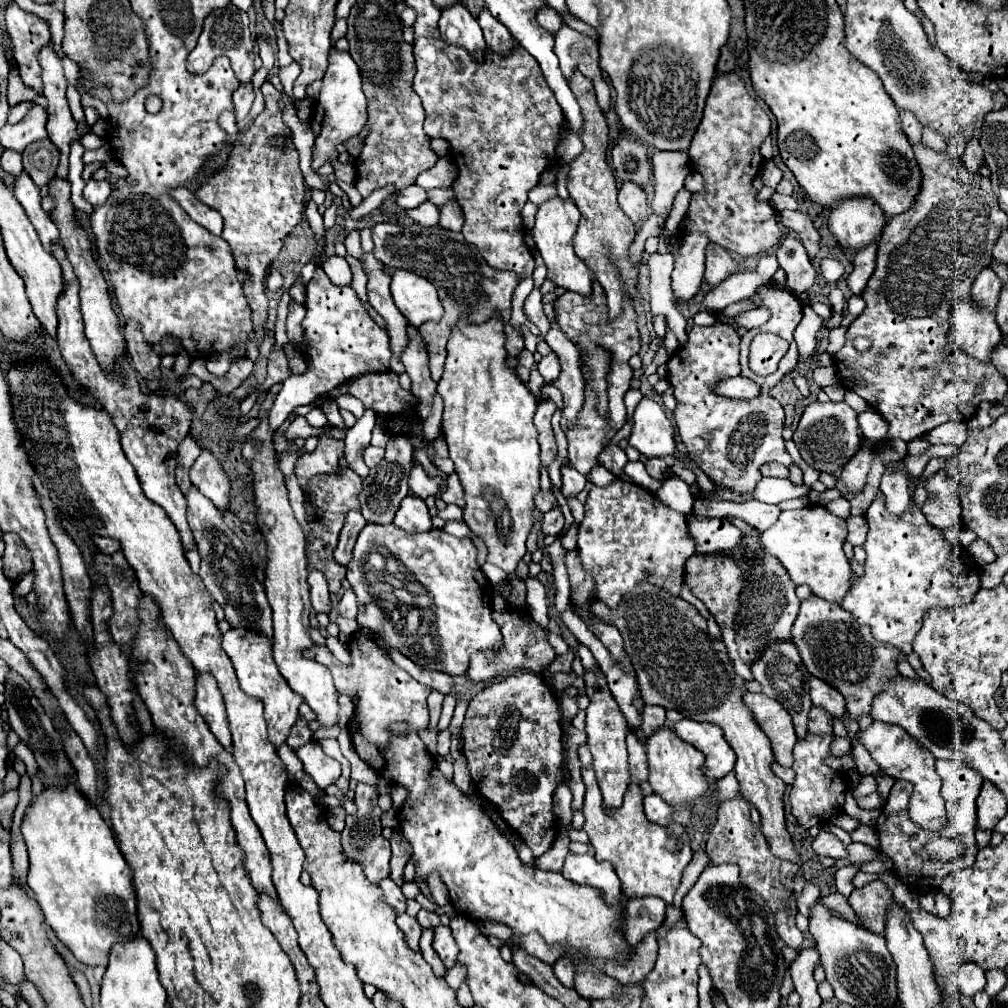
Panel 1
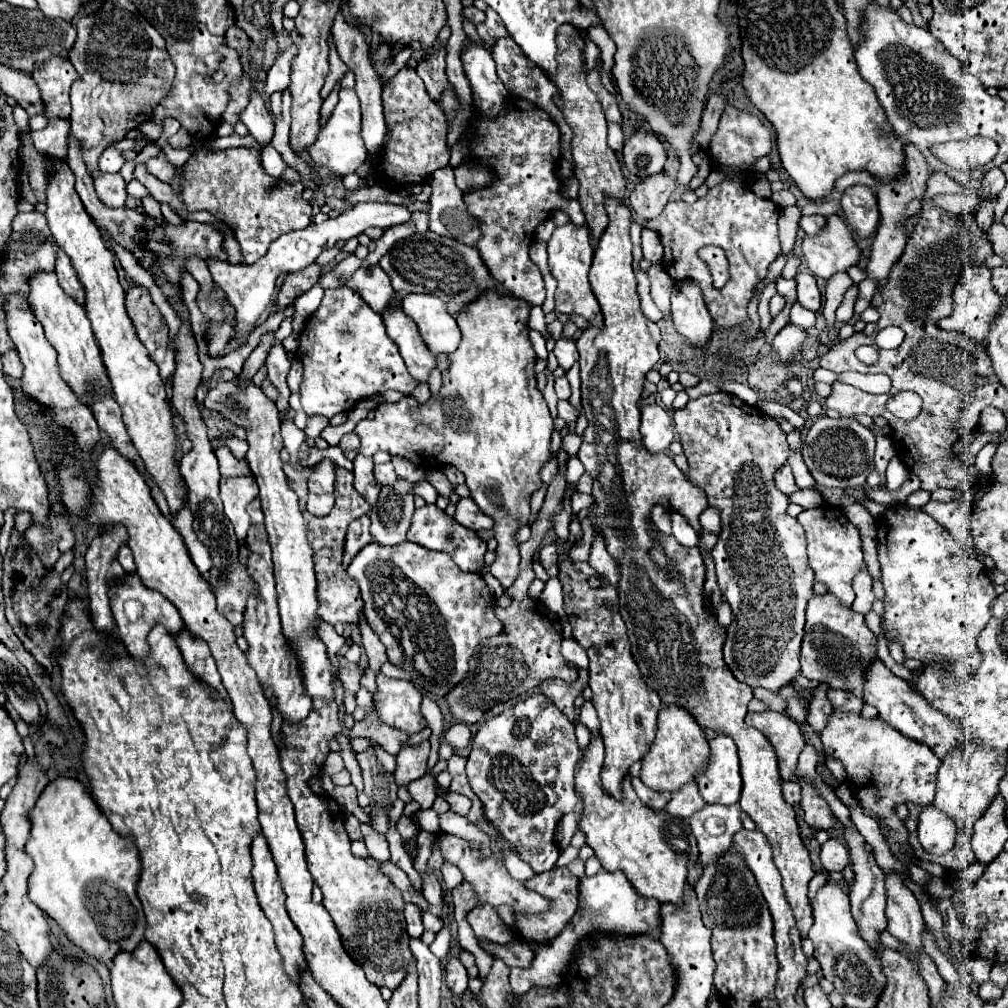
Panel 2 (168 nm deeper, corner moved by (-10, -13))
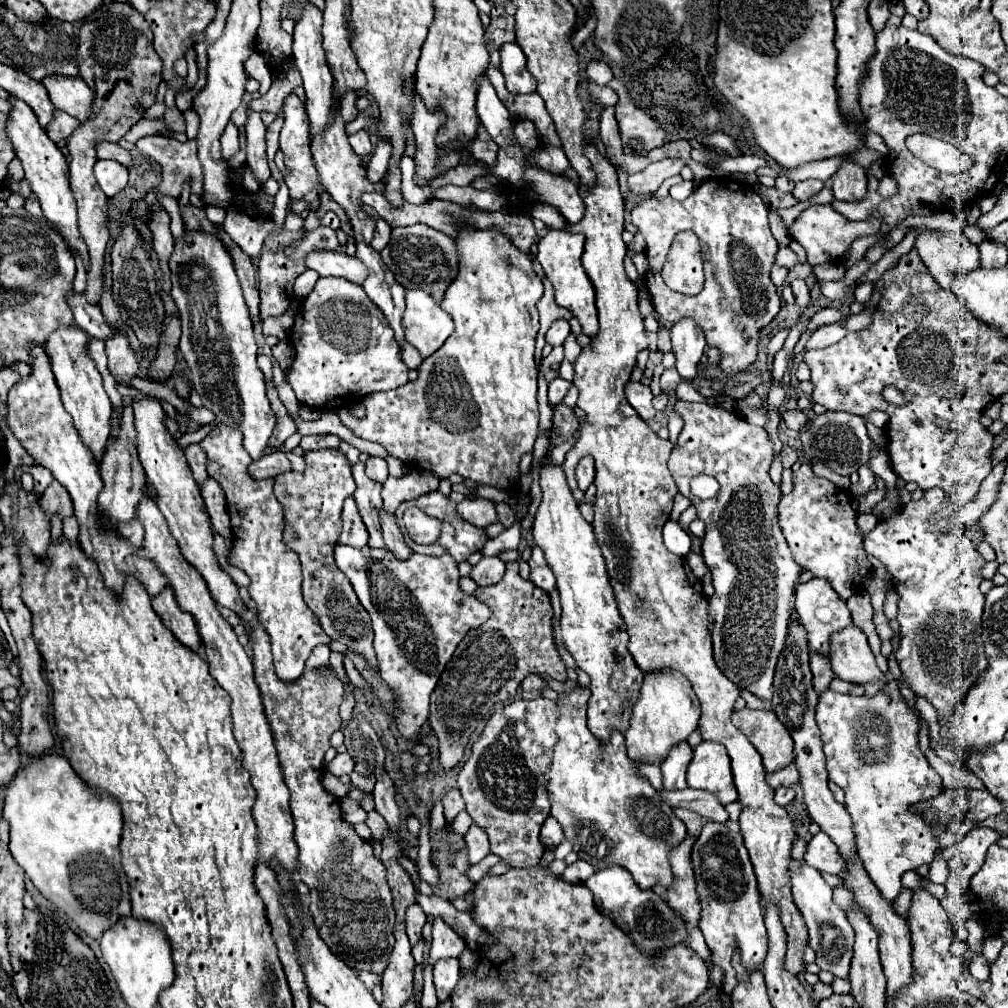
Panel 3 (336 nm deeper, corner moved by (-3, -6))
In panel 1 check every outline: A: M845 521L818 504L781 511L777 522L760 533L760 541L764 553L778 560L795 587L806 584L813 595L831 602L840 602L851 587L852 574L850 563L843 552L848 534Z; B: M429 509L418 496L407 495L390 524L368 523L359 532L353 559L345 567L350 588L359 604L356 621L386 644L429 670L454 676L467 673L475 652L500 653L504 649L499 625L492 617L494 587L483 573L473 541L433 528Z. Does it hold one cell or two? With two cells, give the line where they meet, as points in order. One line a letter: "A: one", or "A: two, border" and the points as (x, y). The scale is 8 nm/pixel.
A: one
B: two, border (391, 523), (407, 532), (427, 531), (433, 528)

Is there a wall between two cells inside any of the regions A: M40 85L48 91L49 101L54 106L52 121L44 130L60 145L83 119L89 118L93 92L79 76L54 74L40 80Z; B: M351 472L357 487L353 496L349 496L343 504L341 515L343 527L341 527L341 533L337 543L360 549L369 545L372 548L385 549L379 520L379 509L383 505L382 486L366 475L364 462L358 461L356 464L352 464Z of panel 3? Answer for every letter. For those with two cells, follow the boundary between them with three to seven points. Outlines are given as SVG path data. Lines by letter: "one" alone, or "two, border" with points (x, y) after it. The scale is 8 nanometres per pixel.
A: two, border (54, 109), (69, 113), (80, 121)
B: two, border (353, 496), (358, 513), (367, 529), (369, 544)

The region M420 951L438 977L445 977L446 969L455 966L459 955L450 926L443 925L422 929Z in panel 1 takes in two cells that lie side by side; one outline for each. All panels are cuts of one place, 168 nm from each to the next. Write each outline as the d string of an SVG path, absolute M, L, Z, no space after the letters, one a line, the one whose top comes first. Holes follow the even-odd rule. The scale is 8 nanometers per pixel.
M440 925L434 929L432 946L446 969L455 966L459 955L459 947L453 938L450 926Z
M422 929L422 936L420 939L420 951L421 955L430 964L430 968L433 969L433 972L436 973L438 977L445 977L446 966L442 964L441 958L435 952L432 941L434 937L434 929Z

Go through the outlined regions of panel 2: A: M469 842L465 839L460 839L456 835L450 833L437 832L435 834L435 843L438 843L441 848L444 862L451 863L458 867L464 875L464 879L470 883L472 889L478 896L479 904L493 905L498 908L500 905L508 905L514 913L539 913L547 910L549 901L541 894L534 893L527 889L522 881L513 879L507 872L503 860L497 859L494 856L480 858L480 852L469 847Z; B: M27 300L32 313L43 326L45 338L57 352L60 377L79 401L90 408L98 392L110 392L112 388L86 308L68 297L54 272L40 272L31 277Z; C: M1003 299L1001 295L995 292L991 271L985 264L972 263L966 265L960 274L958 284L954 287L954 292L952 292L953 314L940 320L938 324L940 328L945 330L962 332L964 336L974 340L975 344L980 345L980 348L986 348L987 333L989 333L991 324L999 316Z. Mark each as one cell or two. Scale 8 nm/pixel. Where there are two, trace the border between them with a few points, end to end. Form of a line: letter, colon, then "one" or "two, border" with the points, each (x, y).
A: one
B: one
C: one

